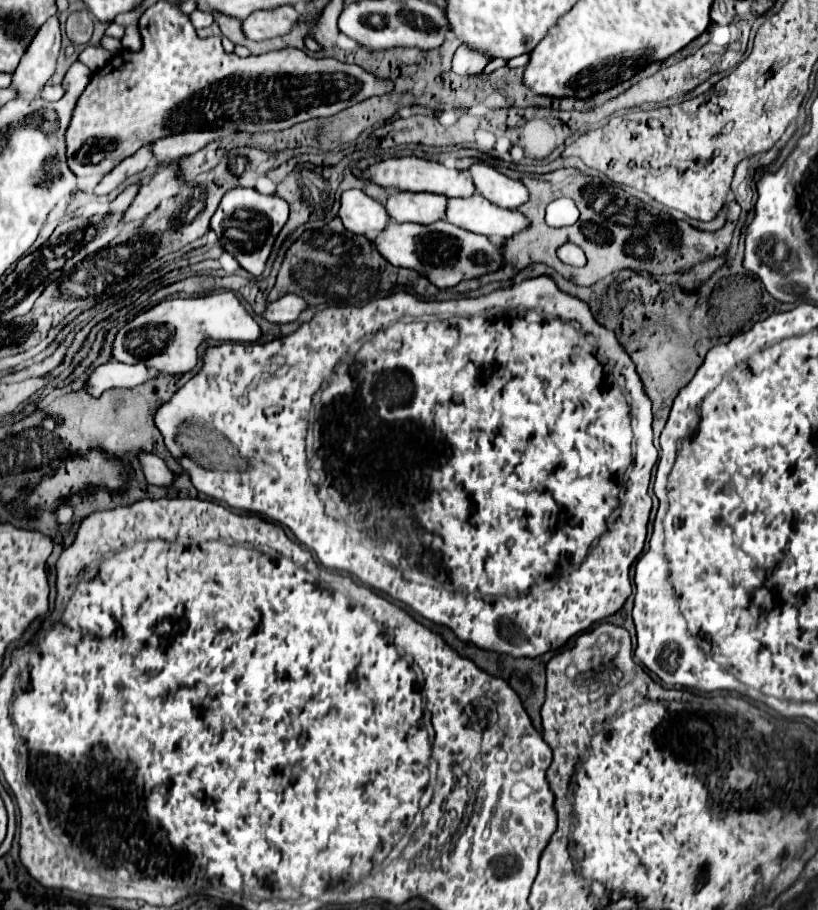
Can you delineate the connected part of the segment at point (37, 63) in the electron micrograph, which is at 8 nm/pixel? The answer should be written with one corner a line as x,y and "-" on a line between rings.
52,16
38,28
36,36
32,38
30,48
26,50
20,66
14,72
12,88
26,98
38,96
42,86
54,74
58,52
60,52
60,22
58,16

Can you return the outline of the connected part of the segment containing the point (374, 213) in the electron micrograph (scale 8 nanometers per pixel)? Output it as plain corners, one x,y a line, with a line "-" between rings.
362,190
342,192
338,218
342,220
346,230
354,234
362,234
368,240
372,240
378,234
378,230
382,230
382,226
386,226
388,222
388,214
384,206
378,200
364,194

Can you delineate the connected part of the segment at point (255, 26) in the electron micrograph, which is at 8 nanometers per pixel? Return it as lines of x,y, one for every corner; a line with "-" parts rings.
278,6
278,8
272,8
272,10
256,10
254,14
250,14
244,20
242,30
250,40
268,40
268,38
288,34
294,28
298,16
300,14
294,6

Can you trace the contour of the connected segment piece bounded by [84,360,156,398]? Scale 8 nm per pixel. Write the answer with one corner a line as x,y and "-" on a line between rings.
108,360
102,366
96,366
90,374
90,378
84,384
84,390
90,396
100,396
108,388
132,388
146,380
156,376
150,372
142,362
138,364
122,364
118,360

